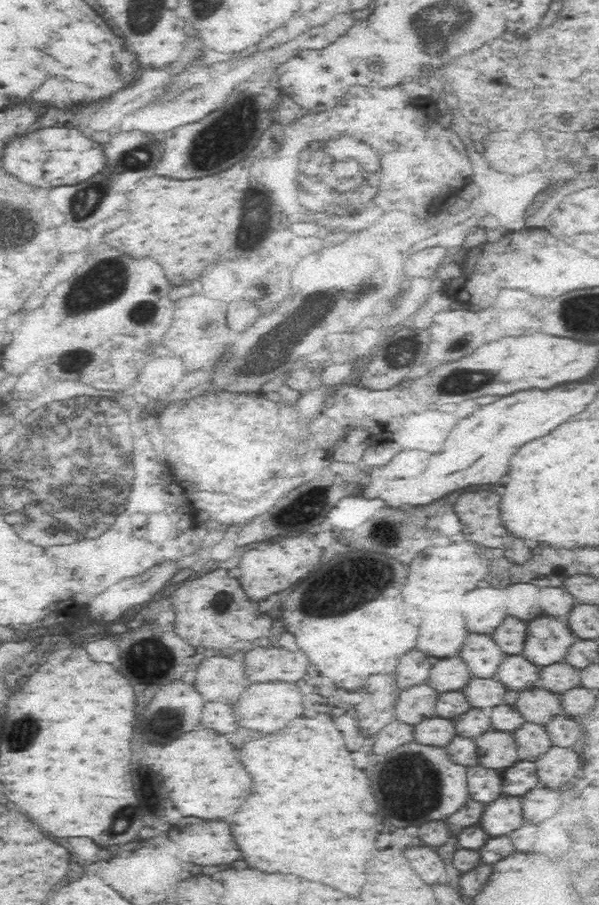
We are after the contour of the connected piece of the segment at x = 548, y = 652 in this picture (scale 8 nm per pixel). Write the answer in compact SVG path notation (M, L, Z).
M532 618L526 621L526 642L524 642L524 658L538 666L548 666L564 660L570 644L576 642L570 628L558 618Z

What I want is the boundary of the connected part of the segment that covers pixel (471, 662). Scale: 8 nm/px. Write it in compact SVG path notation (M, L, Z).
M472 634L466 638L460 650L460 658L482 678L490 678L496 672L496 666L504 660L504 654L498 650L490 636Z

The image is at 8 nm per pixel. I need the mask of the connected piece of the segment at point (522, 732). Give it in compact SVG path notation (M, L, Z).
M526 722L512 733L520 750L518 758L522 761L534 760L550 748L550 738L543 725Z

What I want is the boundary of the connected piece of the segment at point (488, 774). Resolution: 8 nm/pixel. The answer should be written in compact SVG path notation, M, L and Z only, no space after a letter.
M478 764L468 768L467 786L470 790L470 798L478 802L486 802L485 806L494 803L500 796L500 780L496 770L484 768L485 765Z

